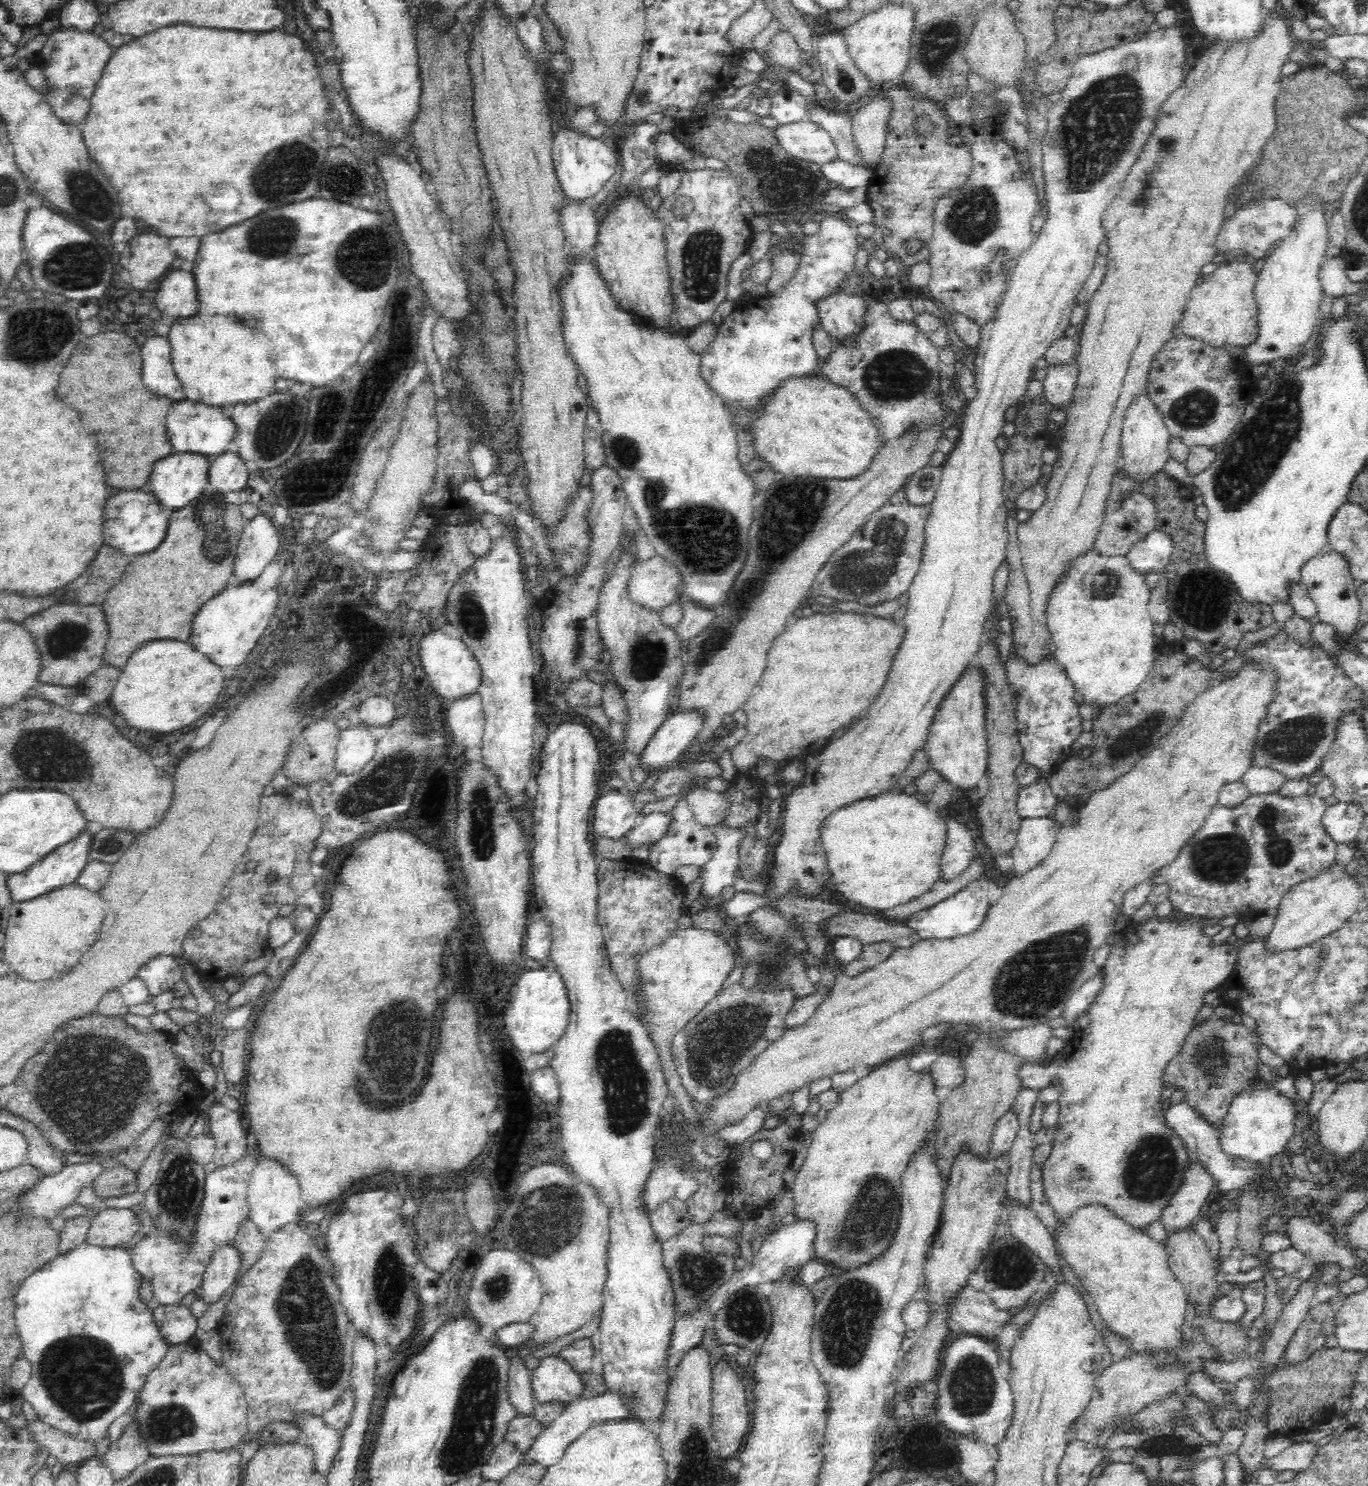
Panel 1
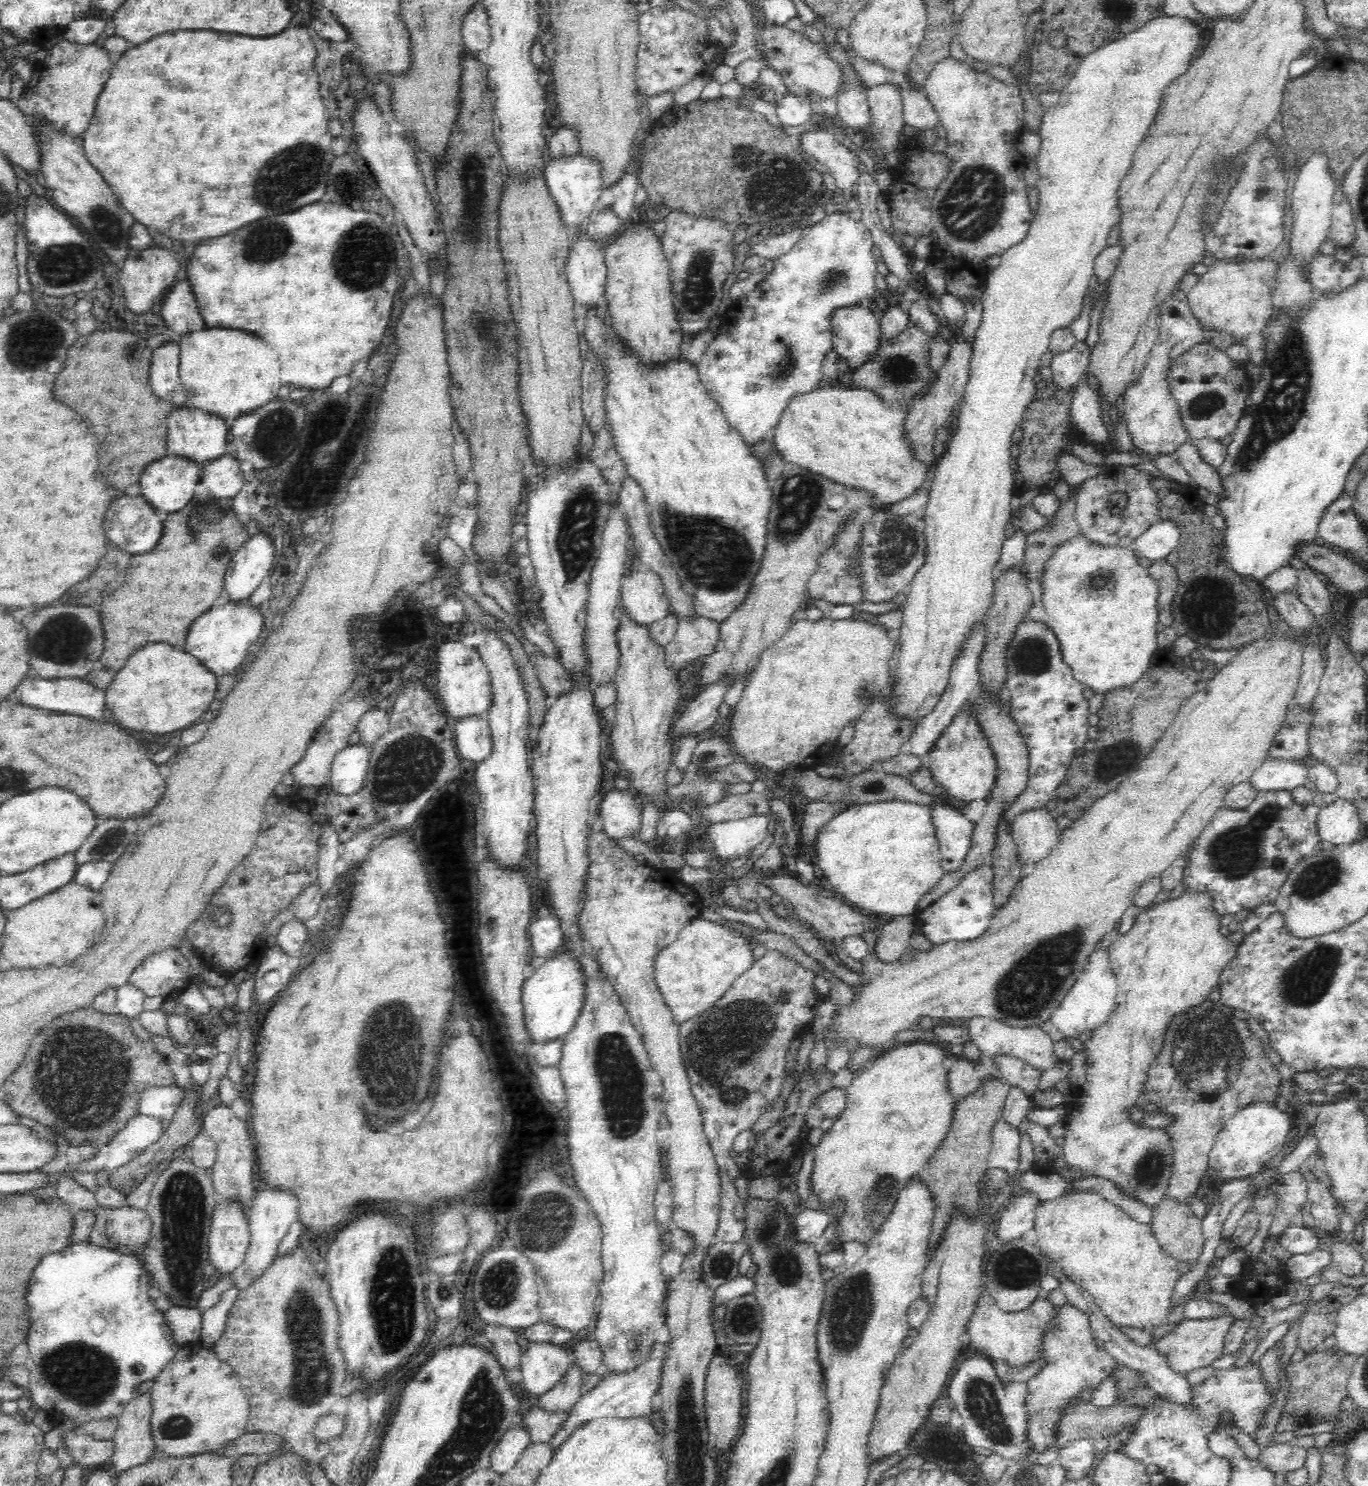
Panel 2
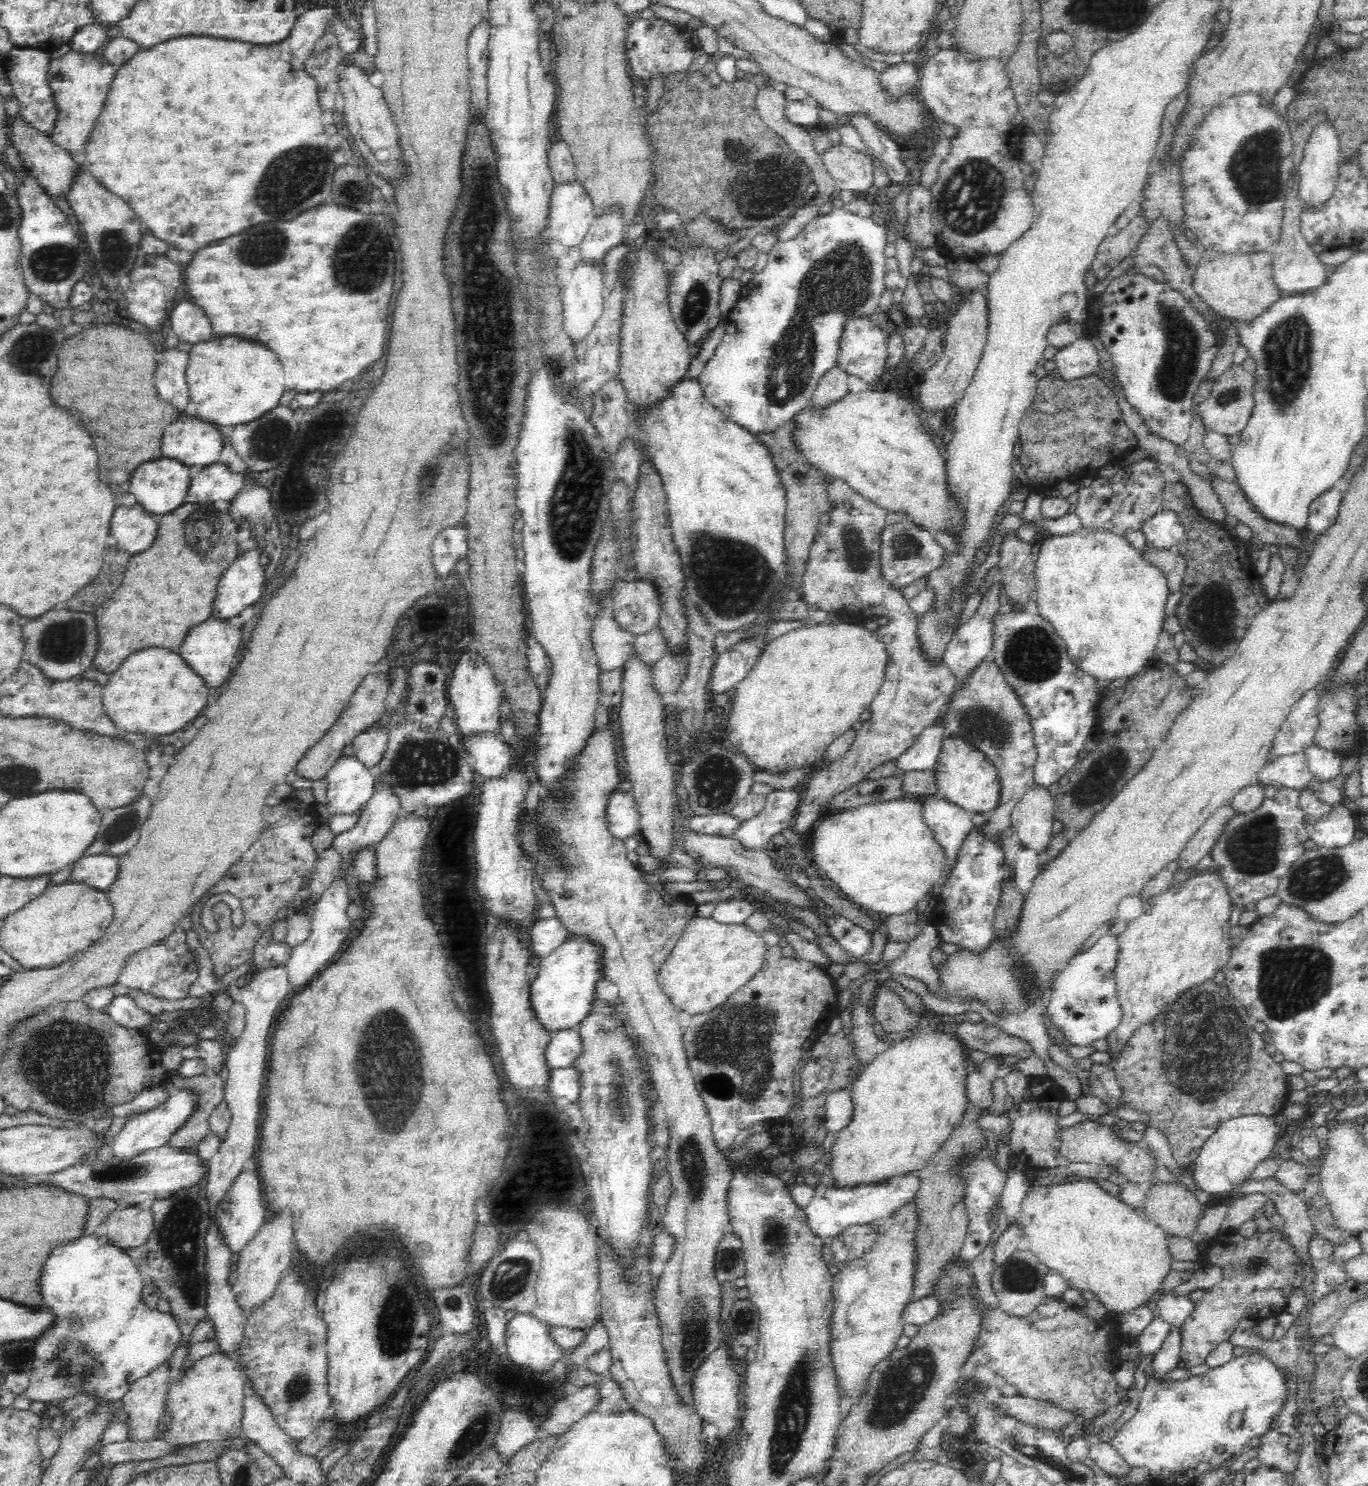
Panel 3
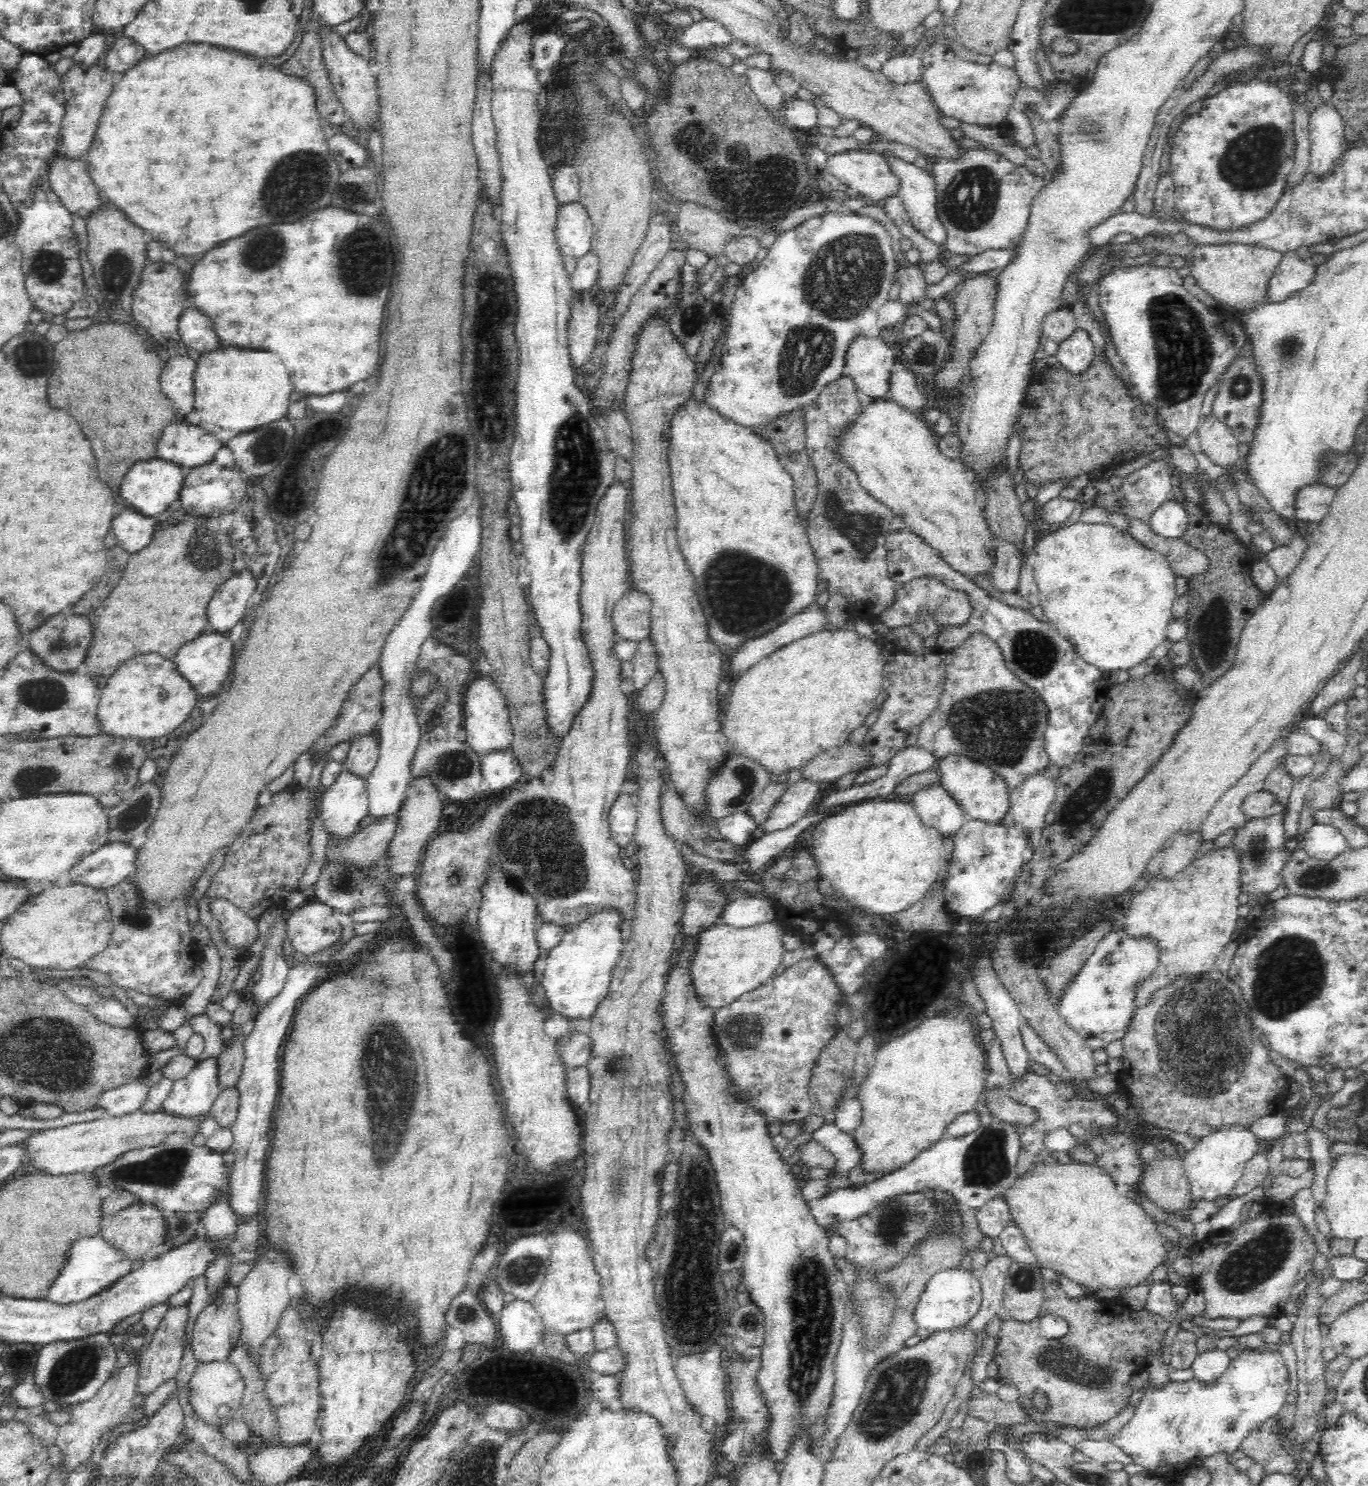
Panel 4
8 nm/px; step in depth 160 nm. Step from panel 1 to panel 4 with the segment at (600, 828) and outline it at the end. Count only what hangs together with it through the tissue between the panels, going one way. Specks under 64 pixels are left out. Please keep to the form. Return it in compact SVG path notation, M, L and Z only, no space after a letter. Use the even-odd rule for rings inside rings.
M620 794L609 812L609 831L612 840L619 846L634 843L637 827L637 808L632 797Z

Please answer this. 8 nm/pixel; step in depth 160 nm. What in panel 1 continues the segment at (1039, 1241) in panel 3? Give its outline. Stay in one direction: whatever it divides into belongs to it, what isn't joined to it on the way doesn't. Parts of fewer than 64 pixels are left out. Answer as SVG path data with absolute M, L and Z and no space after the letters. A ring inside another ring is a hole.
M1094 1202L1083 1205L1064 1220L1058 1219L1054 1228L1054 1242L1062 1260L1072 1268L1098 1306L1104 1323L1120 1337L1130 1341L1134 1353L1169 1353L1182 1340L1181 1327L1185 1320L1187 1294L1176 1274L1169 1268L1164 1245L1151 1238L1144 1229L1126 1223L1106 1206Z

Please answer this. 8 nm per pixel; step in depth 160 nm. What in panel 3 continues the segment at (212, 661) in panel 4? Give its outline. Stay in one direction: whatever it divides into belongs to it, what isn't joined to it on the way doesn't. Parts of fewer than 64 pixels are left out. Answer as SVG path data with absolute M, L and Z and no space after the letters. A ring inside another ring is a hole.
M210 618L204 624L190 630L190 634L182 643L180 654L182 660L192 668L194 674L198 674L198 678L210 690L220 688L226 680L229 680L230 672L233 671L232 666L238 662L237 656L241 652L241 644L242 628L234 627L226 620Z

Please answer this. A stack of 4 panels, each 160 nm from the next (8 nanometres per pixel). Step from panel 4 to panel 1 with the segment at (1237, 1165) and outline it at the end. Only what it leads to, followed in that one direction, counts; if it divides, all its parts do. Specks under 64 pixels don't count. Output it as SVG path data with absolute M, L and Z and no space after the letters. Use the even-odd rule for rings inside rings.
M1272 1087L1240 1092L1232 1100L1220 1131L1220 1149L1236 1164L1238 1162L1260 1165L1270 1161L1274 1154L1282 1152L1294 1132L1295 1108L1292 1099Z

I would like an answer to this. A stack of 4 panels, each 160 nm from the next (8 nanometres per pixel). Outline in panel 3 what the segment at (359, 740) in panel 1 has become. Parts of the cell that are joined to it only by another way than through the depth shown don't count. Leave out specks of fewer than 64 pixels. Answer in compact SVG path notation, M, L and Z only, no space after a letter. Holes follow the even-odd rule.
M353 755L342 756L325 776L327 780L324 807L334 814L359 814L373 796L374 772Z

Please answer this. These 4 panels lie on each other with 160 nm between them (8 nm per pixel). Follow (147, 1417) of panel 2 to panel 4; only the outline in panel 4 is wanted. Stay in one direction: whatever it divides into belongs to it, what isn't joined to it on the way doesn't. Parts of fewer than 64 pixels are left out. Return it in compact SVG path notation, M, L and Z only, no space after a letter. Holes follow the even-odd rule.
M188 1303L184 1306L169 1308L157 1328L149 1347L140 1359L140 1378L138 1378L137 1394L149 1396L169 1379L176 1376L181 1367L182 1356L185 1352L186 1322L188 1320Z

